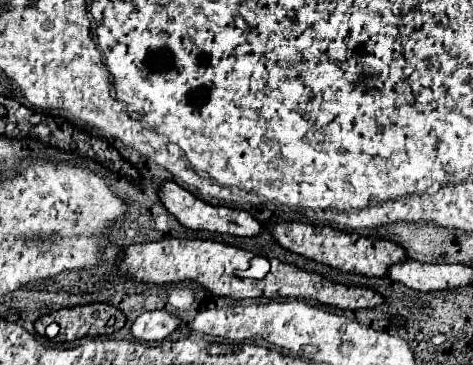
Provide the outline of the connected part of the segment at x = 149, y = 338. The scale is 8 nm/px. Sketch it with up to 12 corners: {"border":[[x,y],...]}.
{"border":[[165,310],[143,312],[131,326],[137,340],[163,342],[181,320]]}

